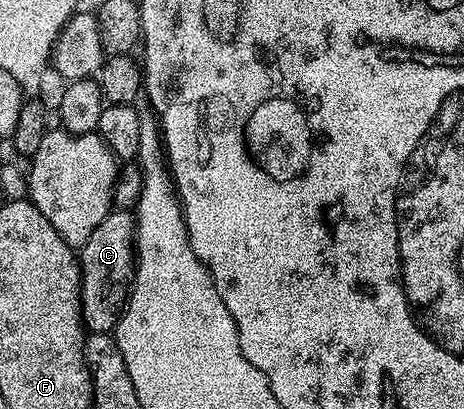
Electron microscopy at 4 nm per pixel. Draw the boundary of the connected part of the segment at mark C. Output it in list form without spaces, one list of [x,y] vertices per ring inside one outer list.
[[[112,209],[89,233],[89,241],[78,252],[79,264],[79,309],[83,312],[83,326],[92,335],[106,335],[114,332],[115,323],[123,314],[123,308],[127,306],[129,288],[135,273],[135,217],[131,211]]]

